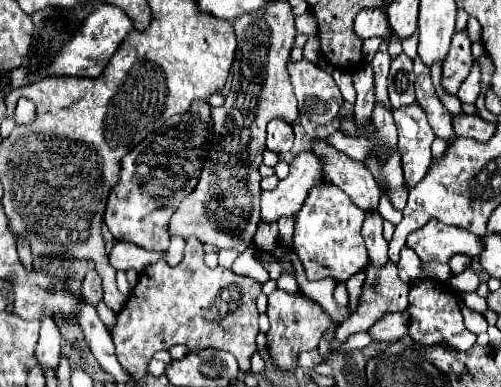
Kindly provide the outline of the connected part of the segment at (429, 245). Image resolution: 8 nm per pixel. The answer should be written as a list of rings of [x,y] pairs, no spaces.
[[[429,220],[423,228],[407,236],[407,246],[415,250],[423,262],[437,260],[447,264],[447,260],[455,254],[477,258],[483,250],[483,240],[471,232],[465,232],[463,228],[447,226],[439,220]]]

